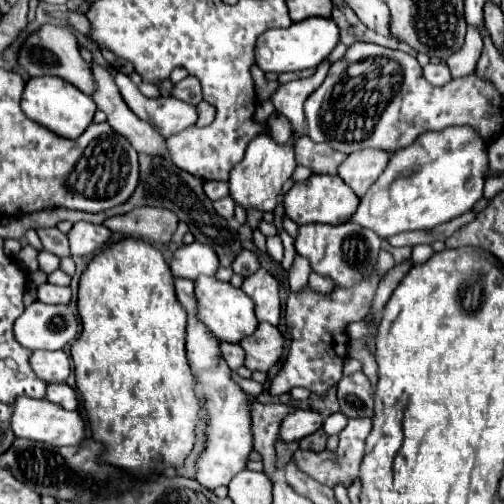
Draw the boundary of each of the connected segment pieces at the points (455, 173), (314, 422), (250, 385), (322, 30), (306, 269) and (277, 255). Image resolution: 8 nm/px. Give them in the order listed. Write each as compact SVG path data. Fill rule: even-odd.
M462 126L426 132L408 148L390 154L388 168L360 198L352 222L374 230L380 238L390 238L408 230L432 230L434 226L472 210L482 198L486 170L486 146L472 128Z
M296 410L282 420L278 438L282 442L298 442L304 436L314 434L324 424L324 416L316 410Z
M232 372L232 380L234 380L246 394L250 394L250 396L258 396L258 394L264 390L262 384L258 384L258 382L254 382L254 380L244 380L244 378L240 378L240 376L234 374L234 372Z
M306 18L306 22L296 22L288 28L274 28L266 30L256 44L256 64L264 72L294 72L294 70L304 70L304 68L316 68L340 42L340 30L338 24L332 18Z
M296 256L294 258L294 264L288 272L288 280L290 280L290 288L296 292L296 290L302 290L306 284L308 284L308 276L310 276L310 262L308 258L302 258L302 256Z
M274 236L274 238L268 238L268 240L266 240L266 246L268 246L268 252L270 252L270 256L272 256L276 262L282 262L284 248L282 248L282 242L280 242L280 238L278 238L278 236Z

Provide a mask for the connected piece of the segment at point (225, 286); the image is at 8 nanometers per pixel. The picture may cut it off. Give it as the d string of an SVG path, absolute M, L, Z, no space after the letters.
M202 276L194 282L194 296L196 296L196 318L220 340L220 342L240 342L244 336L252 334L258 326L254 318L254 302L240 290L230 286L228 282L218 282L212 276Z

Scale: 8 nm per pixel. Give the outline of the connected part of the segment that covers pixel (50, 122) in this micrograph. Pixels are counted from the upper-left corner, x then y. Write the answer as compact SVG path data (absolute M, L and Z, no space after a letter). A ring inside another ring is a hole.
M40 76L40 78L30 78L26 82L24 96L22 96L22 110L30 120L46 126L48 130L52 130L60 136L66 136L66 138L74 140L92 122L92 116L96 112L96 104L90 96L82 94L70 82L66 82L58 76Z

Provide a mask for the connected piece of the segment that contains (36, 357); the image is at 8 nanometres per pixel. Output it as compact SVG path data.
M34 350L30 356L30 366L34 374L48 382L66 382L70 376L70 358L62 352L48 352L48 350Z

